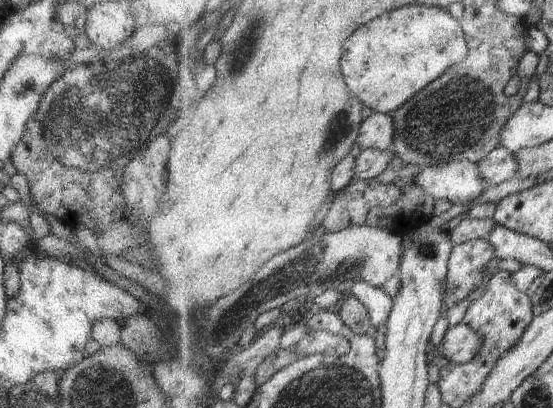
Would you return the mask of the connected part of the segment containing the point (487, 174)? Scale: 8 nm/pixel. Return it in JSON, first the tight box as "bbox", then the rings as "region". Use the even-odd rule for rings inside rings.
{"bbox":[478,146,519,187],"region":[[[500,146],[491,151],[478,165],[487,187],[511,180],[517,176],[519,170],[516,155]]]}

